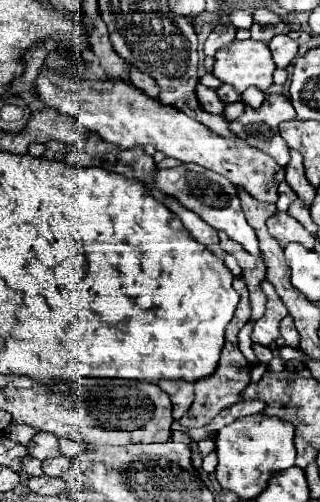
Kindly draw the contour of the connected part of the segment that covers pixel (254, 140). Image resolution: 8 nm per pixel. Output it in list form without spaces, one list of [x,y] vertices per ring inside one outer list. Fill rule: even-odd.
[[[281,93],[265,95],[259,109],[245,107],[243,115],[231,123],[237,137],[247,141],[247,145],[265,151],[281,167],[289,163],[289,147],[279,135],[279,123],[295,119],[295,109],[289,99]]]

